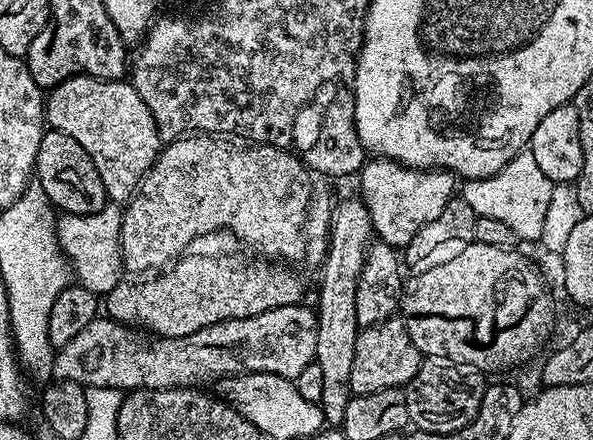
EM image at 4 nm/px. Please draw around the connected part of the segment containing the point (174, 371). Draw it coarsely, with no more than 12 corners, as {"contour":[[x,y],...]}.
{"contour":[[305,303],[153,350],[97,316],[61,345],[59,377],[98,390],[167,389],[200,367],[295,380],[315,363]]}

